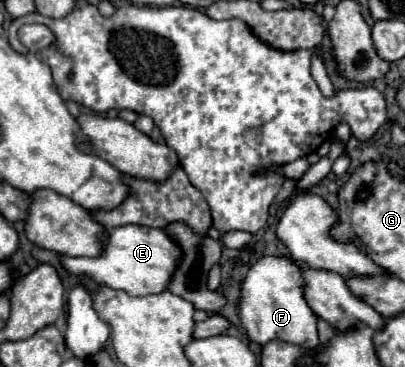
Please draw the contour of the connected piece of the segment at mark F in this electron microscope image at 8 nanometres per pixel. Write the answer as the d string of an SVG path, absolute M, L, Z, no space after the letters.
M264 256L256 260L240 284L240 298L236 302L242 328L256 344L264 340L284 340L304 348L316 348L316 314L302 298L302 280L294 262L286 256Z

